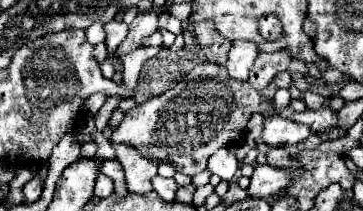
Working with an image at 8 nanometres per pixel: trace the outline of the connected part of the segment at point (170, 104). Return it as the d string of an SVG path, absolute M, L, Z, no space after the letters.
M202 62L192 72L188 72L180 82L174 84L168 92L148 98L146 102L138 104L126 112L122 124L114 128L112 142L130 142L134 148L138 148L146 158L154 158L154 162L170 162L176 170L182 174L194 176L206 168L208 158L228 144L238 144L246 134L246 124L252 118L252 114L262 114L264 118L274 116L274 94L276 86L270 82L264 90L254 90L252 86L228 86L230 76L224 66L214 62Z

